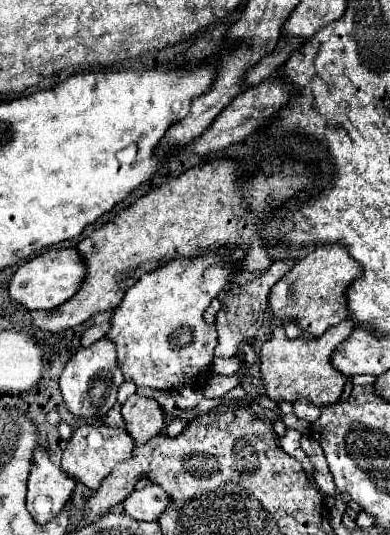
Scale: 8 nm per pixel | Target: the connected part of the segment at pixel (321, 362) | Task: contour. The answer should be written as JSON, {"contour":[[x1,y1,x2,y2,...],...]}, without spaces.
{"contour":[[345,319,339,325,327,329,327,333,323,333,321,337,303,335,299,339,287,339,283,327,277,327,271,339,265,341,261,347,261,377,267,389,267,397,273,401,285,399,291,403,303,397,317,407,339,401,347,377,337,369,333,369,331,353,341,341,345,341,351,335,353,329,355,329,355,323,351,319]]}

